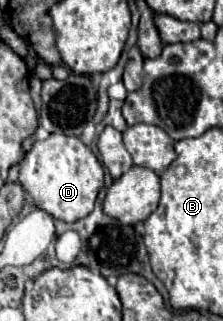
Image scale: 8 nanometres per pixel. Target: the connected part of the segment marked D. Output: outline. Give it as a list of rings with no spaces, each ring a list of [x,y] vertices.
[[[50,134],[44,142],[34,142],[20,162],[20,184],[34,198],[36,206],[58,220],[76,222],[88,216],[104,184],[104,170],[94,152],[76,136]]]

